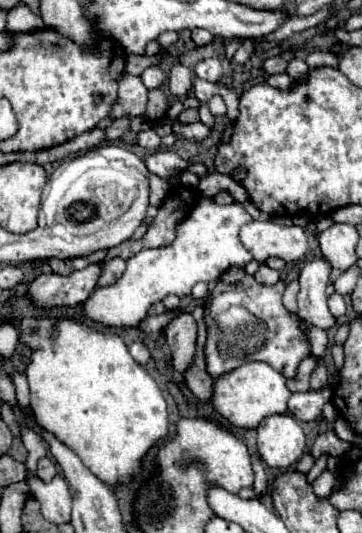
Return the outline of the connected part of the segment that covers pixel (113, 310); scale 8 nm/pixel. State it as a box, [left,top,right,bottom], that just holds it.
[83,199,253,327]

